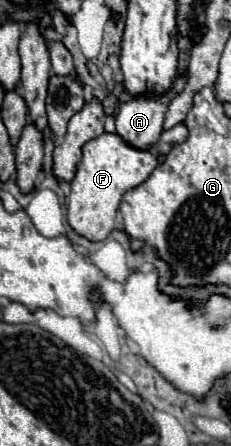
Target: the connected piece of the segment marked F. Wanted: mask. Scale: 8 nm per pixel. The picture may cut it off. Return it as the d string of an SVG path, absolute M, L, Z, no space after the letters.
M181 123L169 131L161 133L161 139L155 147L149 151L137 151L123 143L119 135L103 133L101 137L85 143L83 147L83 159L77 167L75 179L71 181L71 199L67 209L67 221L71 229L89 239L89 241L105 241L107 235L115 229L115 219L119 211L119 203L127 191L141 185L157 167L157 155L167 155L177 143L183 143L187 139L189 131Z

